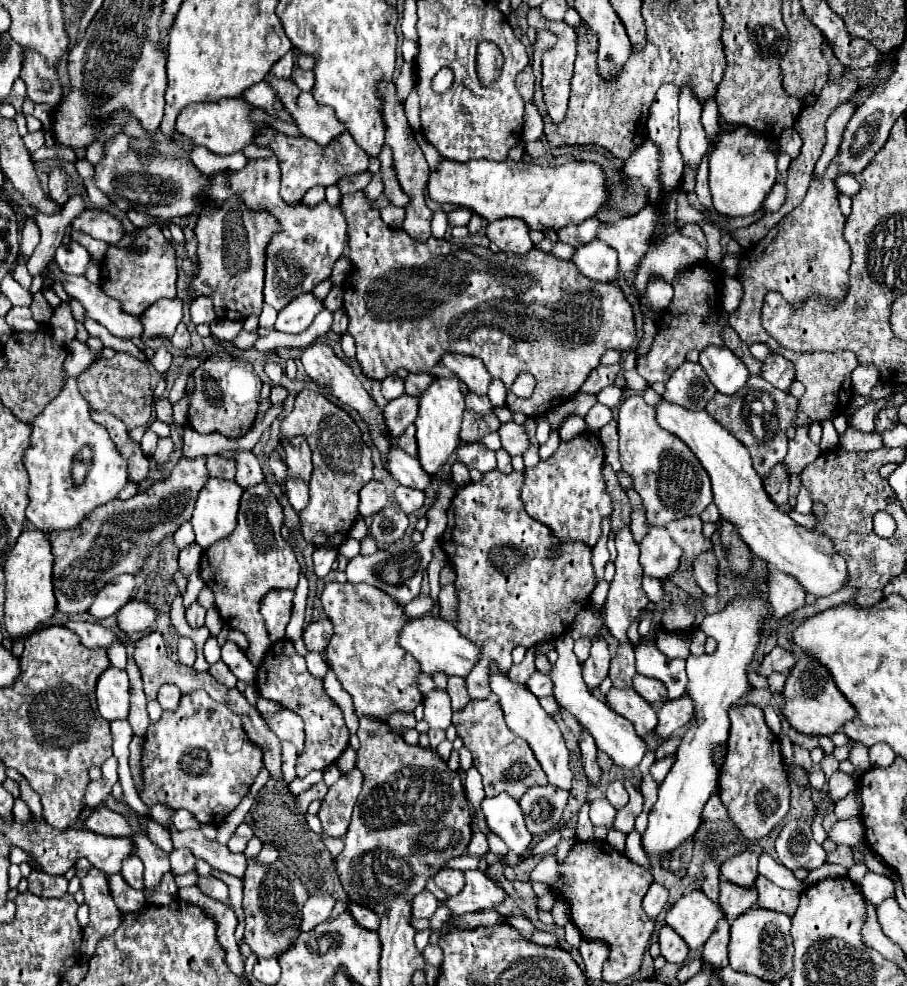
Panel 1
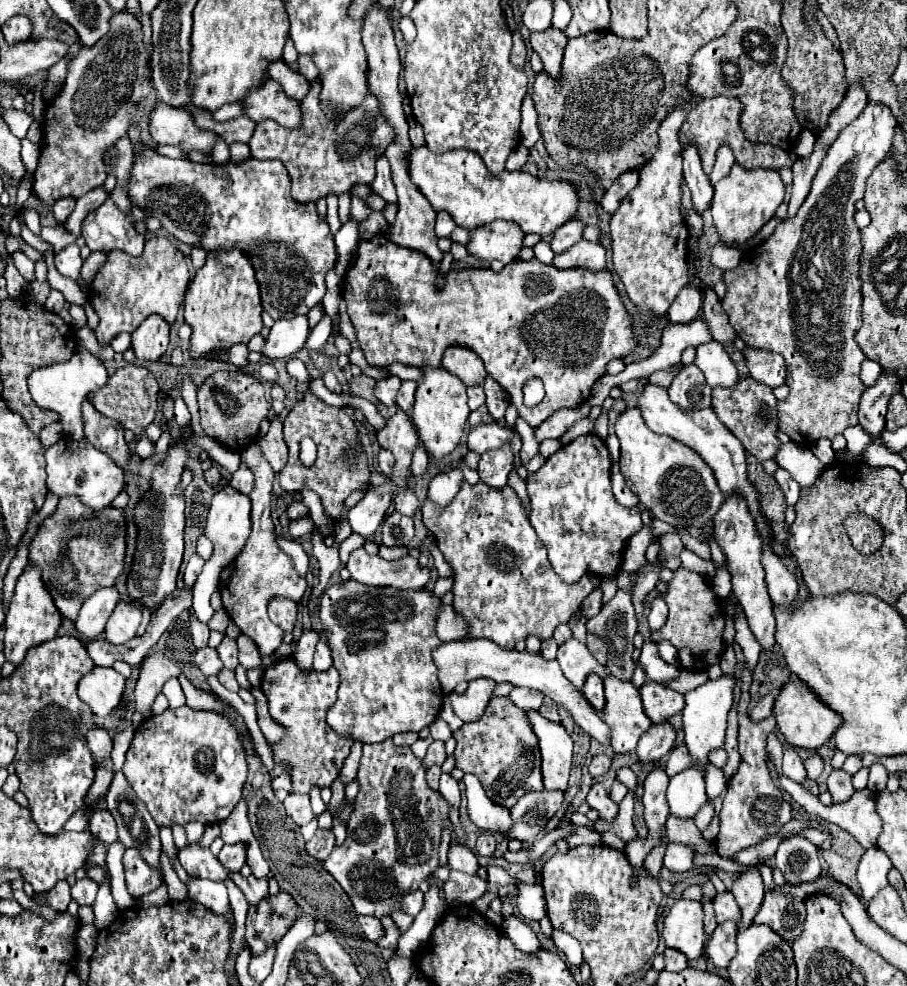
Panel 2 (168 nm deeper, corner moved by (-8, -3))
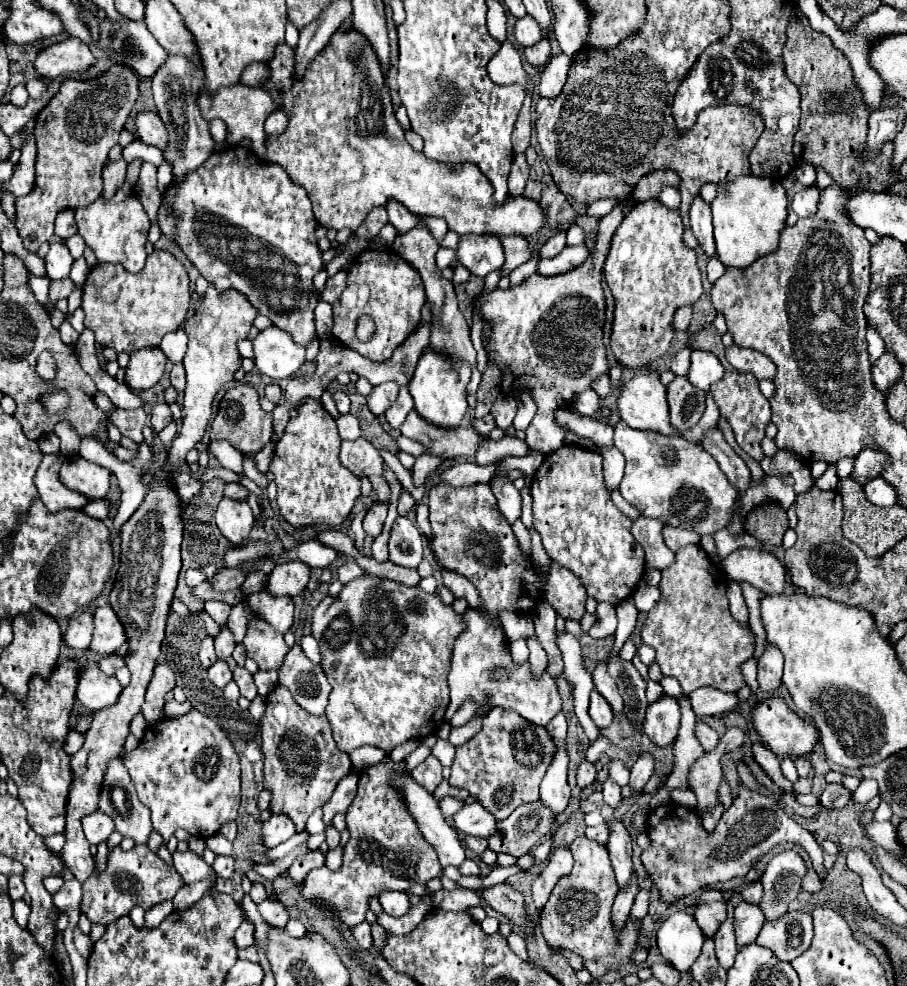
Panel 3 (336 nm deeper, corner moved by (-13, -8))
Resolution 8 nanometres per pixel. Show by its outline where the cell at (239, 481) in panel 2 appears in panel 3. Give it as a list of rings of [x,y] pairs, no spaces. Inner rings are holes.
[[[226,484],[224,496],[226,496],[226,498],[232,498],[232,500],[246,500],[248,490],[246,490],[242,484]]]

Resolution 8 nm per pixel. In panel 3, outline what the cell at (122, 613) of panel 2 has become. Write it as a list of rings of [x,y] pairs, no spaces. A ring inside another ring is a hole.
[[[110,606],[96,608],[94,612],[94,632],[92,632],[92,642],[88,646],[90,652],[94,654],[114,654],[116,648],[120,648],[126,642],[124,628],[120,620],[114,616]]]

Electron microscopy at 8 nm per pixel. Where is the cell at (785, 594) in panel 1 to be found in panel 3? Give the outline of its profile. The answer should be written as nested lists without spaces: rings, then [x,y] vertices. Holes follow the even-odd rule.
[[[740,548],[720,562],[726,576],[734,582],[748,582],[762,594],[784,592],[784,566],[764,548]]]

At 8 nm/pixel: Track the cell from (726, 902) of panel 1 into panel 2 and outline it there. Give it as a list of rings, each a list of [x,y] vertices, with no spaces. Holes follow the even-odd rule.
[[[731,891],[719,893],[715,897],[715,913],[717,913],[717,923],[735,921],[737,925],[741,925],[741,911],[739,911],[739,905],[735,903],[735,897],[731,895]]]

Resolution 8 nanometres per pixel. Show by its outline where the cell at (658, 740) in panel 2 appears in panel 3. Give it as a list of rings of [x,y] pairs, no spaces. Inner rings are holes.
[[[644,754],[638,758],[638,762],[632,766],[630,772],[630,782],[628,786],[634,790],[634,794],[644,794],[644,786],[648,782],[648,778],[654,772],[654,758],[650,754]]]

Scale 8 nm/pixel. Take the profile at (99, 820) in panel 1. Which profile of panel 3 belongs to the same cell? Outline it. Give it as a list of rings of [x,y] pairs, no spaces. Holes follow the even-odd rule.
[[[92,812],[82,818],[82,830],[90,844],[100,844],[114,832],[114,824],[110,816],[104,816],[104,812]]]

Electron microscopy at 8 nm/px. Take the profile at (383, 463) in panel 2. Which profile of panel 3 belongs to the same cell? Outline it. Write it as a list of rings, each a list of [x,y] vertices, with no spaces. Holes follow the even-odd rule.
[[[358,438],[358,440],[344,440],[340,446],[340,464],[344,468],[348,468],[352,474],[356,474],[358,478],[366,476],[368,478],[374,474],[382,474],[382,456],[378,454],[378,450],[368,442],[368,454],[366,454],[366,438]]]

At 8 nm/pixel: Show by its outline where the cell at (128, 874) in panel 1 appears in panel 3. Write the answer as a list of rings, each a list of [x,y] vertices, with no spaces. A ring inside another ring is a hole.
[[[140,844],[124,852],[120,846],[108,850],[108,864],[102,872],[94,870],[92,876],[82,884],[80,912],[92,924],[110,924],[112,920],[130,914],[134,906],[150,910],[154,904],[172,900],[176,892],[184,886],[180,874],[166,862],[162,862],[148,846]]]

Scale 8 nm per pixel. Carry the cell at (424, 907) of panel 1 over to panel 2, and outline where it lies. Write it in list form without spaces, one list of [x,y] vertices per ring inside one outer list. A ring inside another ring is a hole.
[[[413,891],[411,895],[407,895],[407,899],[403,899],[403,911],[415,917],[423,909],[423,897],[423,891]]]

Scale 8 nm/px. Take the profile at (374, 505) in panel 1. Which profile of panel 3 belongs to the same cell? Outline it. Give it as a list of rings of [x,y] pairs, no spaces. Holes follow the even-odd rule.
[[[374,502],[374,506],[366,512],[366,516],[364,516],[364,532],[368,536],[372,536],[372,538],[380,536],[384,520],[386,520],[386,512],[388,512],[388,504],[380,504],[380,502]]]

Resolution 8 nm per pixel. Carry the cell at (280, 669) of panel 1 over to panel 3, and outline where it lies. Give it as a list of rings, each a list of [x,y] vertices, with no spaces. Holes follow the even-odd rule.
[[[276,686],[266,698],[266,712],[260,720],[264,754],[264,788],[272,792],[270,812],[288,816],[296,832],[302,832],[310,814],[324,806],[336,790],[336,784],[348,776],[352,764],[346,752],[336,748],[326,716],[304,712],[286,688]]]

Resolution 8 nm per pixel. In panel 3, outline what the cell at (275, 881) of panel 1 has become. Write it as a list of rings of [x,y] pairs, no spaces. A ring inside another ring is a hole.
[[[242,922],[240,928],[234,932],[234,944],[238,950],[248,948],[254,942],[254,926],[248,922]]]

